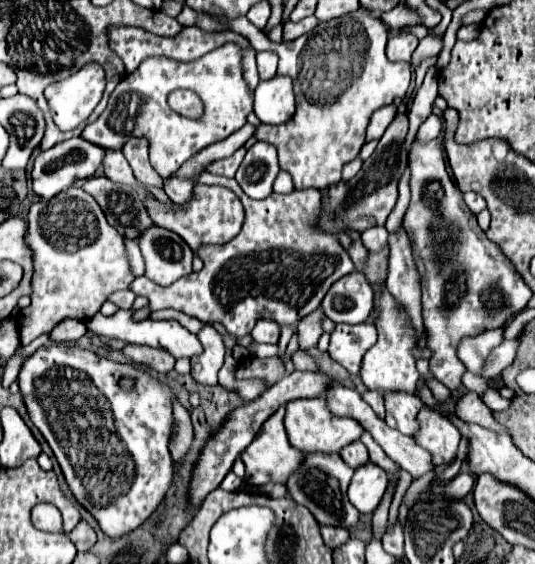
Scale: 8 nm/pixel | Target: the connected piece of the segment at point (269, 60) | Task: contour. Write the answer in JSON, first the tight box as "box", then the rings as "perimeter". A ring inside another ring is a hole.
{"box":[256,52,278,80],"perimeter":[[[258,52],[256,54],[256,62],[258,62],[260,80],[270,80],[270,78],[276,76],[278,54],[274,54],[274,52]]]}

